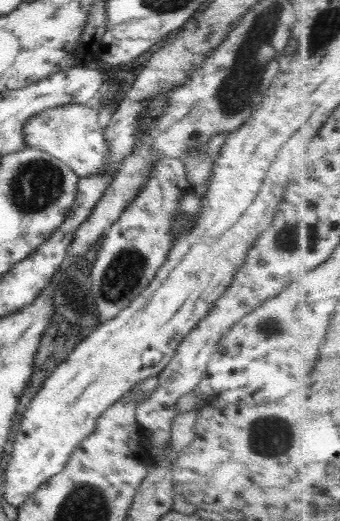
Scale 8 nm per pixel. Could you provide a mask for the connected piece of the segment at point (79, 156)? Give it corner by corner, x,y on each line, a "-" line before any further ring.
64,104
50,110
44,110
24,124
24,142
58,158
79,177
98,176
104,174
109,166
109,149
104,137
104,126
98,123
98,110
84,104

